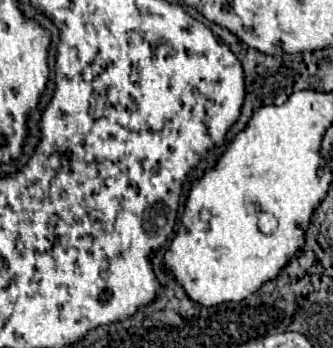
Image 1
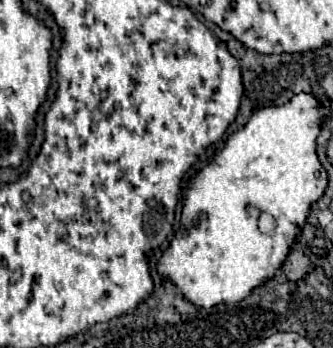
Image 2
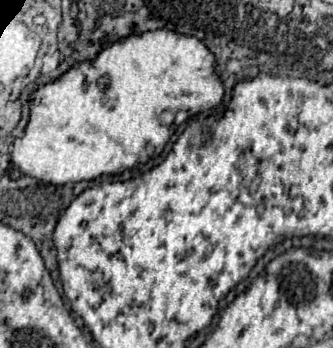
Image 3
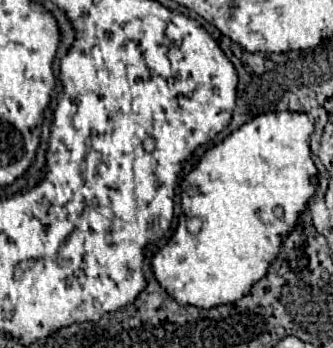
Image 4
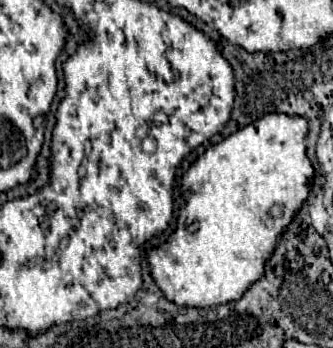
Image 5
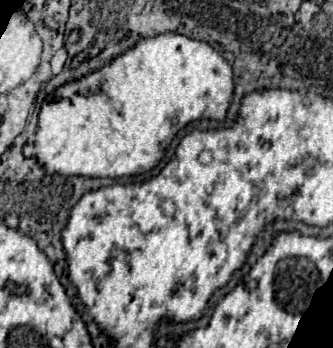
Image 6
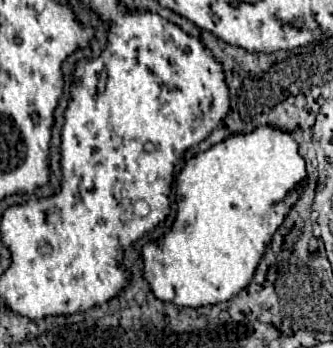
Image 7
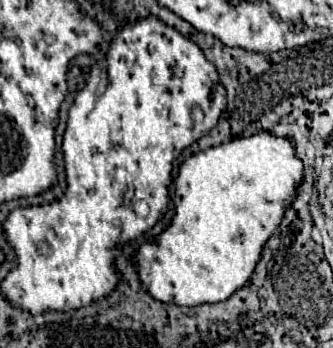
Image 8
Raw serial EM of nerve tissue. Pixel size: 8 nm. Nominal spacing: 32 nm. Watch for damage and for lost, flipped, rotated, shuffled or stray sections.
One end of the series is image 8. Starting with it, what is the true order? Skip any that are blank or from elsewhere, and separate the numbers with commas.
8, 7, 6, 5, 4, 3, 2, 1

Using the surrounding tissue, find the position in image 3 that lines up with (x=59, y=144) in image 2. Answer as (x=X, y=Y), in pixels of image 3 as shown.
(x=247, y=252)

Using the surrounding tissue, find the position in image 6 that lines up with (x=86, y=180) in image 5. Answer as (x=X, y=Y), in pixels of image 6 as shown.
(x=239, y=208)

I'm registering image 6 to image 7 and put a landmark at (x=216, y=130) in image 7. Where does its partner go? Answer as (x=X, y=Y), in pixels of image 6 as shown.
(x=102, y=188)

